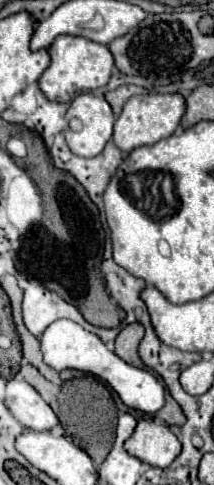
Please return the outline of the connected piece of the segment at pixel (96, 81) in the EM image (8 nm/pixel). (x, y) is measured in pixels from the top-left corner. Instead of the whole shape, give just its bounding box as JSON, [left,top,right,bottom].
[39,35,113,103]

